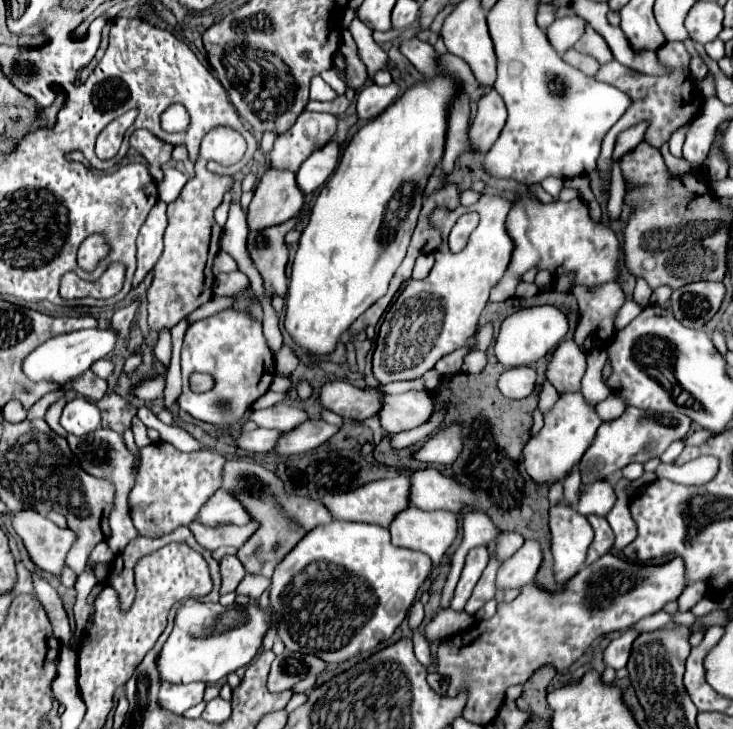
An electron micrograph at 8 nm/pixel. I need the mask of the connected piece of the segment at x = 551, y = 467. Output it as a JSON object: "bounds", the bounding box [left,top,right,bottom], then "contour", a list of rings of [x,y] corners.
{"bounds":[524,393,600,483],"contour":[[[582,393],[560,395],[552,411],[544,417],[542,431],[536,437],[530,437],[524,447],[524,465],[530,477],[538,483],[552,483],[564,479],[566,473],[576,465],[576,461],[580,461],[584,451],[590,447],[600,423],[600,417],[596,415],[594,407],[584,401]]]}

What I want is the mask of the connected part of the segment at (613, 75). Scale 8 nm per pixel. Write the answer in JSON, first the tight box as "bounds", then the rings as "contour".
{"bounds":[596,41,702,171],"contour":[[[670,41],[670,43],[664,43],[658,51],[658,59],[670,67],[670,73],[664,75],[664,77],[650,77],[650,75],[642,75],[634,69],[628,69],[626,65],[620,65],[618,61],[610,61],[606,65],[600,67],[600,71],[596,73],[596,79],[598,81],[604,81],[604,83],[610,83],[614,87],[618,87],[620,91],[628,93],[632,97],[632,105],[630,109],[620,117],[620,121],[608,131],[608,137],[604,137],[604,143],[602,143],[602,153],[600,153],[600,169],[602,171],[610,171],[612,169],[612,153],[614,153],[614,147],[616,147],[616,139],[622,131],[630,129],[632,125],[640,123],[640,121],[650,121],[650,129],[644,137],[644,141],[648,141],[650,145],[654,147],[662,147],[662,143],[666,143],[670,139],[670,135],[682,127],[684,123],[692,121],[698,113],[700,113],[700,105],[702,105],[702,95],[698,93],[696,85],[692,83],[690,79],[690,73],[688,73],[688,63],[690,63],[690,57],[684,49],[682,43],[678,41]]]}

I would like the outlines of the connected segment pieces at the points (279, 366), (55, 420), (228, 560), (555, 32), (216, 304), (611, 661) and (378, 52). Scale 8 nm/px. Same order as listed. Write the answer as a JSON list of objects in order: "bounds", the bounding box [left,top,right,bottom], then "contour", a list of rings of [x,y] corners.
[{"bounds":[274,347,298,375],"contour":[[[282,347],[280,353],[274,357],[276,361],[276,373],[278,375],[286,375],[286,373],[292,373],[296,367],[298,367],[298,357],[294,355],[294,351],[290,347]]]},{"bounds":[46,397,66,437],"contour":[[[62,397],[62,399],[58,399],[48,411],[46,411],[46,423],[58,433],[58,435],[62,435],[62,437],[66,437],[66,431],[64,431],[64,427],[60,425],[60,413],[62,413],[62,407],[66,405],[66,399]]]},{"bounds":[220,555,244,595],"contour":[[[226,555],[220,561],[220,573],[222,573],[222,595],[236,591],[238,583],[244,577],[244,565],[240,565],[240,559],[234,555]]]},{"bounds":[546,15,586,55],"contour":[[[568,15],[568,17],[562,17],[562,19],[556,19],[546,35],[552,43],[552,47],[562,55],[566,49],[570,49],[582,35],[584,35],[584,29],[586,29],[586,21],[578,15]]]},{"bounds":[190,297,236,323],"contour":[[[212,297],[208,303],[200,305],[194,313],[190,313],[190,323],[198,321],[198,319],[204,319],[208,315],[214,315],[218,311],[224,311],[224,309],[230,309],[234,305],[236,297]]]},{"bounds":[604,629,640,669],"contour":[[[628,629],[626,633],[622,633],[618,639],[610,641],[610,645],[606,647],[604,651],[604,663],[612,669],[622,669],[626,667],[628,663],[628,657],[630,657],[630,649],[632,649],[632,643],[636,641],[636,637],[640,635],[640,631],[636,629]]]},{"bounds":[350,19,386,81],"contour":[[[354,19],[352,25],[350,25],[350,33],[356,41],[356,47],[358,47],[358,57],[364,61],[366,65],[366,71],[368,71],[368,79],[372,81],[374,79],[374,73],[378,69],[384,69],[386,67],[386,53],[382,51],[380,45],[374,43],[372,39],[372,29],[368,29],[360,19]]]}]

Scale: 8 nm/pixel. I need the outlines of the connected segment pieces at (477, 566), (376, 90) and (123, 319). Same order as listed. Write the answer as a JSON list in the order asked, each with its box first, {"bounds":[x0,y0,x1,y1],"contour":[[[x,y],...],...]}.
[{"bounds":[450,545,488,611],"contour":[[[480,545],[480,547],[474,547],[468,551],[464,571],[460,575],[458,587],[456,587],[454,597],[450,601],[451,609],[456,609],[456,611],[464,609],[464,603],[468,601],[468,597],[470,597],[476,581],[480,579],[482,571],[486,569],[486,565],[488,565],[488,547],[486,545]]]},{"bounds":[356,82,402,119],"contour":[[[394,82],[387,86],[378,86],[375,83],[369,85],[358,95],[358,101],[356,101],[358,117],[360,119],[378,117],[400,95],[402,95],[402,89]]]},{"bounds":[110,297,140,340],"contour":[[[140,297],[136,298],[133,304],[116,311],[110,321],[112,328],[120,335],[120,338],[127,340],[130,336],[130,325],[135,317]]]}]

